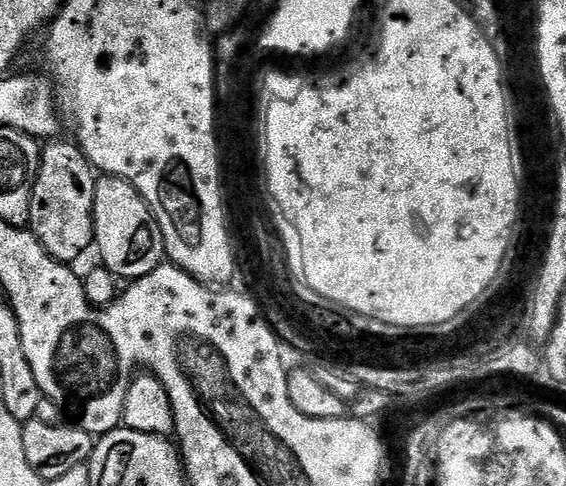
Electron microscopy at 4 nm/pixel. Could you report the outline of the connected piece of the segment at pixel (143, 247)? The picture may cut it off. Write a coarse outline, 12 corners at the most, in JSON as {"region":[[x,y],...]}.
{"region":[[131,182],[95,184],[94,241],[115,279],[166,258],[150,205]]}

